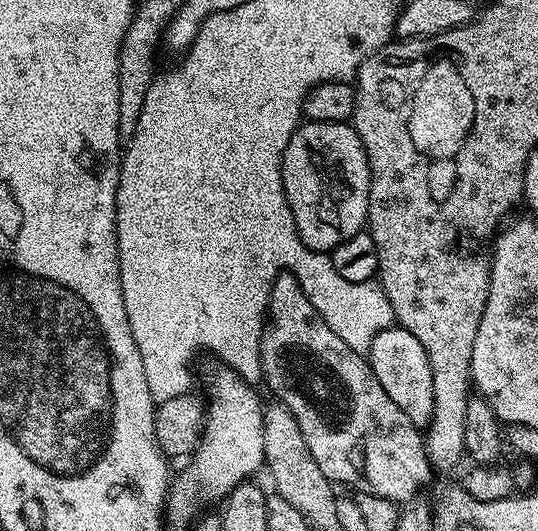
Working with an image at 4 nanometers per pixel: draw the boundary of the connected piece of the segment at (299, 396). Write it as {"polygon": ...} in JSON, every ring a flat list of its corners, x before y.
{"polygon":[[281,272,272,285,264,331,262,332,262,340,260,341,260,363,262,364,262,372,264,373,263,381,265,383,268,382,269,388,276,393,275,401,279,405,286,407,294,416,294,420,298,420,298,428,302,428,302,437,306,439,306,444,310,447,310,456,314,456,314,460,318,463,318,468,322,468,322,476,326,476,329,482,333,484,341,482,344,486,353,486,353,491,362,494,382,496,386,500,397,504,408,504,419,495,416,493,431,480,432,474,434,475,434,467,432,461,428,458,426,438,422,433,421,427,410,424,410,420,406,417,406,412,402,412,402,408,398,408,398,404,394,404,394,400,390,400,386,388,382,388,382,384,378,384,378,376,374,376,372,365,368,362,367,357,354,352,354,348,349,348,333,332,330,324,326,324,322,315,316,311,314,304,310,304,306,292,302,292,302,288,298,284,296,277,287,272]]}

